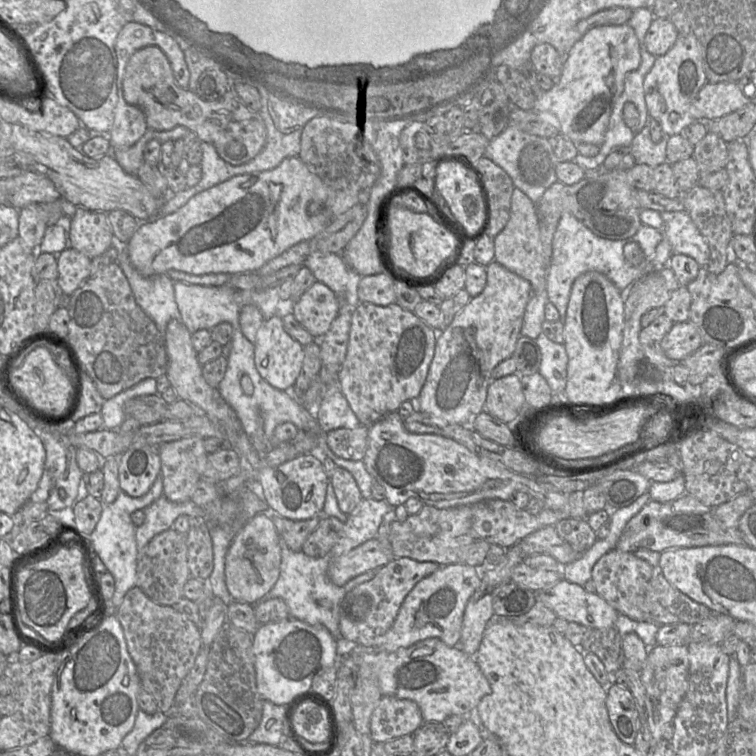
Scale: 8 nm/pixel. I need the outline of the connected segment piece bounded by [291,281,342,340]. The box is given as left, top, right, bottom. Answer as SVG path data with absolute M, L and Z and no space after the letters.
M316 281L293 303L291 312L317 340L327 333L333 320L337 317L341 301L329 287Z

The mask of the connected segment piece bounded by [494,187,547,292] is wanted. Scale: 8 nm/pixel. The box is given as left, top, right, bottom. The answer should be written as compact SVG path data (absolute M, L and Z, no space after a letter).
M517 187L511 196L510 218L503 230L494 238L494 247L494 261L526 279L531 284L532 292L546 289L547 267L542 257L537 205Z

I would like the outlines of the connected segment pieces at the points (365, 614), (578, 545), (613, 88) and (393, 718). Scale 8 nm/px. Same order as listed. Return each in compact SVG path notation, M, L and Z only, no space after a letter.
M396 558L376 570L374 577L354 587L339 605L341 637L363 648L371 648L374 640L392 626L401 604L414 586L441 567L435 562L419 562L410 558Z
M583 518L560 520L555 525L555 529L558 535L580 554L588 551L598 540L596 531Z
M628 24L601 25L587 31L564 58L561 75L554 86L540 97L535 97L534 110L549 112L560 123L560 132L575 143L586 142L600 146L605 138L614 103L624 90L626 75L636 70L641 62L640 44L634 29Z
M383 696L370 719L371 738L374 743L413 735L424 723L417 703L408 699Z

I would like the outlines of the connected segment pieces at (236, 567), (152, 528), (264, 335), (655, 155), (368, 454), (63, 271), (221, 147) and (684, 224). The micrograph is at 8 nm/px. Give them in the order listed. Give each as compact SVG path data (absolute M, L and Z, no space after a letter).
M270 510L251 518L232 540L225 557L225 583L235 601L256 604L274 587L280 574L280 536L270 518Z
M164 495L147 506L144 513L144 522L136 527L135 531L138 552L142 551L154 536L170 529L178 516L205 518L205 511L193 501L176 503Z
M280 314L263 321L261 327L257 331L254 346L255 366L261 377L278 390L290 391L302 368L304 346L285 331Z
M645 125L639 133L634 135L631 143L630 154L635 163L647 164L654 169L667 162L666 147L669 137L671 136L664 133L664 138L658 143L654 143L650 138L650 126Z
M392 412L368 428L368 439L363 463L374 482L385 489L385 501L393 508L404 505L409 498L421 500L424 505L439 509L473 505L485 500L509 500L513 493L522 491L543 501L545 508L558 510L563 508L569 494L550 492L536 482L535 477L526 477L512 472L499 462L478 456L453 439L435 434L414 434L408 432L403 419L397 412Z
M68 247L56 255L56 260L57 283L63 294L71 296L90 277L91 259Z
M157 46L143 47L130 57L125 69L122 87L125 101L143 111L148 129L167 131L176 126L184 126L189 131L194 132L200 142L212 144L218 155L232 166L239 166L249 162L259 154L265 145L266 128L258 112L249 110L232 89L229 89L218 100L204 101L188 88L179 87L175 82L166 55Z
M643 209L640 212L643 225L663 229L674 254L693 258L700 267L706 267L710 258L709 245L686 211L662 212Z

